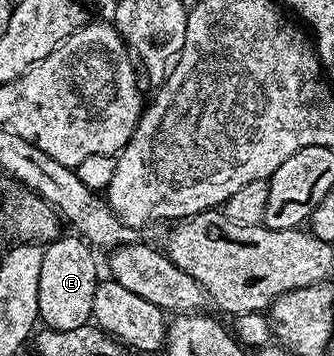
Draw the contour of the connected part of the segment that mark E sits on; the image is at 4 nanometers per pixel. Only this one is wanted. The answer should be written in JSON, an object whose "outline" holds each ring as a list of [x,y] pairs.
{"outline":[[[59,235],[49,242],[42,250],[40,263],[38,315],[45,328],[56,331],[72,331],[75,327],[91,324],[94,316],[92,299],[100,280],[98,261],[90,242],[77,235],[69,236]]]}

